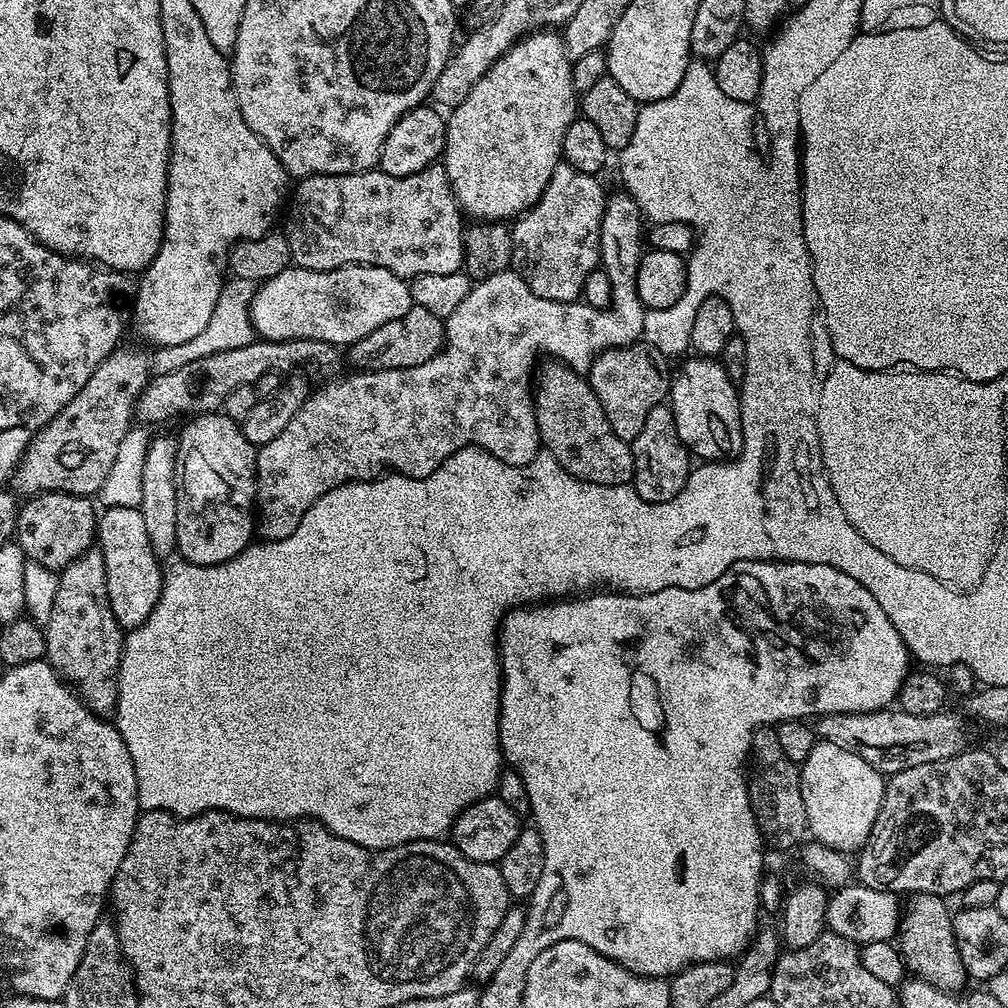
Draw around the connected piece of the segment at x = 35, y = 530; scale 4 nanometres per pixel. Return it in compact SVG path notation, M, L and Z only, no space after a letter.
M39 492L19 505L16 513L15 543L19 544L29 561L48 569L65 568L78 558L96 540L98 512L93 501L86 496L69 492Z

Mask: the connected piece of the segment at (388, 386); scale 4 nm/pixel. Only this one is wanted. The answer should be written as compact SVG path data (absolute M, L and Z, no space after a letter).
M617 190L613 196L611 193L605 199L602 234L600 235L600 263L604 273L610 278L610 286L612 287L612 303L607 308L595 308L583 302L554 302L546 298L538 298L533 292L525 289L524 279L515 270L490 274L490 278L475 281L470 294L466 294L466 298L462 298L462 303L454 310L454 314L450 314L444 320L444 346L440 349L438 355L430 358L430 362L422 362L422 366L414 366L413 368L391 368L381 372L360 370L352 374L356 376L345 375L343 378L336 378L325 383L328 385L325 388L318 389L317 392L315 389L309 395L308 401L298 410L298 414L294 414L294 418L290 418L286 430L282 430L282 434L276 435L270 442L261 444L256 448L256 502L254 508L258 515L254 520L254 528L259 539L265 541L290 538L290 534L294 534L298 522L302 522L302 514L306 514L306 510L310 510L310 506L314 506L314 502L318 498L322 498L322 494L326 494L338 486L354 484L357 480L375 480L388 473L401 476L429 476L434 470L438 470L438 466L442 466L442 462L446 462L446 458L450 458L455 452L463 448L484 448L507 464L529 464L542 451L534 403L533 380L534 369L537 367L536 359L539 358L540 352L544 356L552 355L548 357L551 357L553 361L565 364L578 373L588 374L594 361L604 351L609 351L612 348L630 347L637 343L644 334L644 313L646 309L644 303L638 298L638 266L645 251L645 217L640 211L638 202L630 193Z

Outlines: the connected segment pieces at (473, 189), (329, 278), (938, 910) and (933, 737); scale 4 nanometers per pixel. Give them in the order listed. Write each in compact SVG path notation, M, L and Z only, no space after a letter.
M536 30L513 44L509 52L502 54L498 58L498 62L494 62L494 66L490 66L488 73L477 82L474 90L470 90L470 94L466 94L464 101L457 104L446 116L448 129L446 130L442 163L450 186L456 195L456 200L460 204L461 213L465 217L472 216L468 218L476 222L508 222L513 218L523 216L528 209L534 207L538 198L542 198L542 190L546 190L554 170L562 162L562 138L566 138L566 130L570 130L570 122L577 119L577 116L578 93L572 85L572 61L568 59L568 51L564 48L563 39L555 31Z
M351 264L335 272L312 272L309 268L289 266L285 272L265 280L252 293L248 313L252 319L252 331L261 340L317 340L337 346L347 346L374 334L378 326L402 318L412 308L412 290L403 276L395 276L390 270L369 264Z
M917 892L907 901L902 912L898 929L898 947L904 958L907 971L915 974L943 992L959 993L970 977L962 964L962 954L958 954L958 942L954 938L953 909L948 909L949 901L943 896Z
M886 707L879 708L877 712L821 716L815 721L814 727L823 743L842 746L842 750L850 750L858 754L858 758L866 758L866 762L870 762L870 766L880 773L891 774L910 770L910 766L942 762L965 751L969 747L968 728L964 725L965 717L960 716L955 716L951 710L919 716Z

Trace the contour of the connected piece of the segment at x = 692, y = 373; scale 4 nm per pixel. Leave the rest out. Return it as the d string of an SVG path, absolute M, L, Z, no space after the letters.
M691 358L671 377L670 407L678 438L693 457L704 462L735 460L744 445L737 381L726 374L716 358Z

